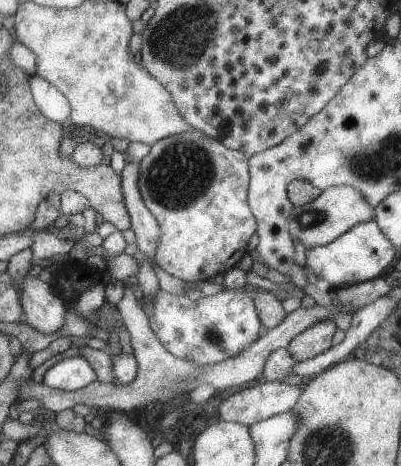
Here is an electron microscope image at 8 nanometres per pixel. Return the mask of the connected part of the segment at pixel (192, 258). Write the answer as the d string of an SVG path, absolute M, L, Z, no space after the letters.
M189 130L158 141L138 165L138 190L146 208L160 224L161 236L154 262L168 275L186 283L204 283L224 275L247 251L248 239L256 231L256 219L248 201L250 158L197 130Z

